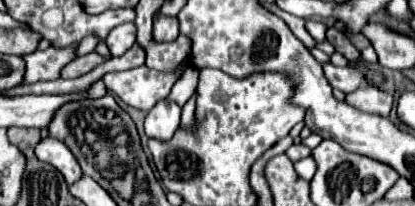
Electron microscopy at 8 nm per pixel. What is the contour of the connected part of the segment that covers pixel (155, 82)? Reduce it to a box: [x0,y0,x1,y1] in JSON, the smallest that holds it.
[103,64,182,112]

